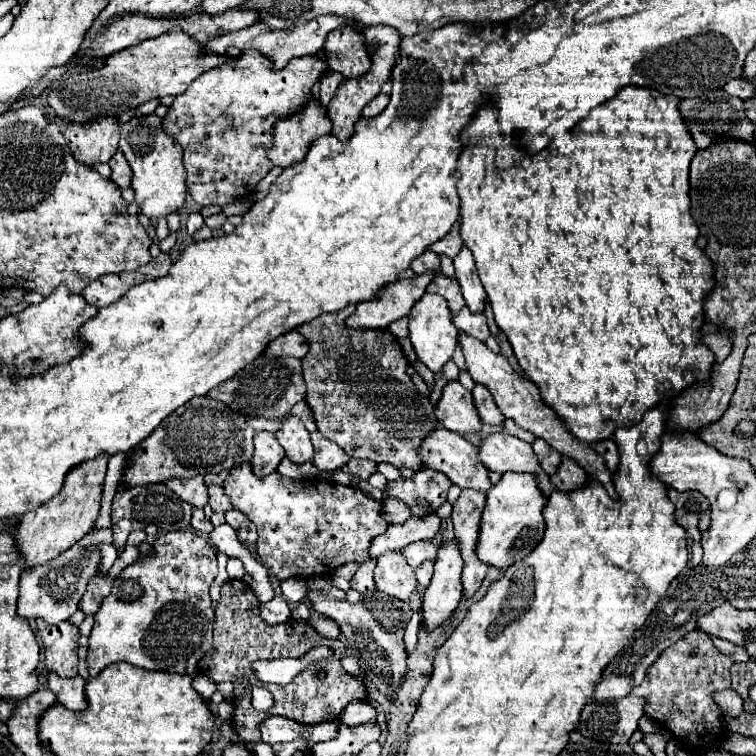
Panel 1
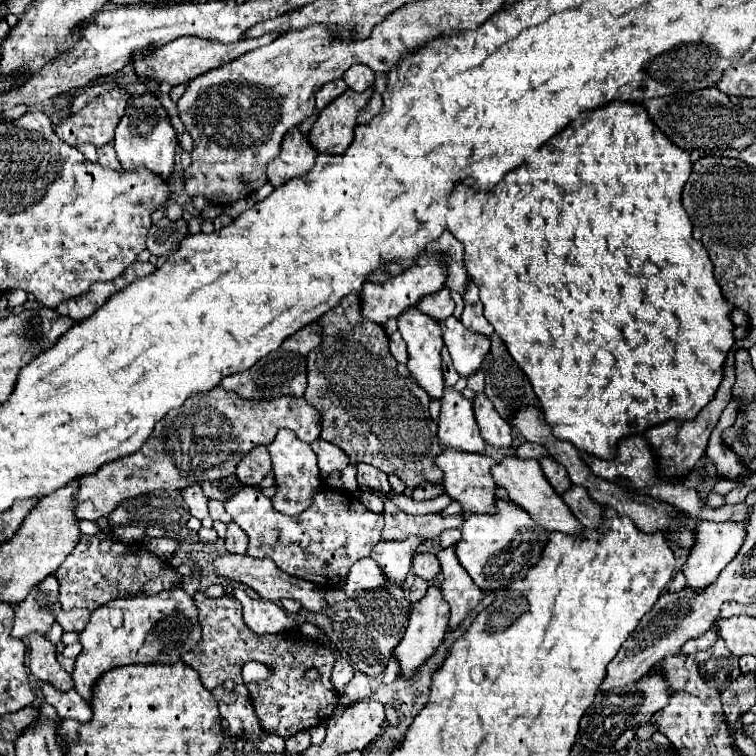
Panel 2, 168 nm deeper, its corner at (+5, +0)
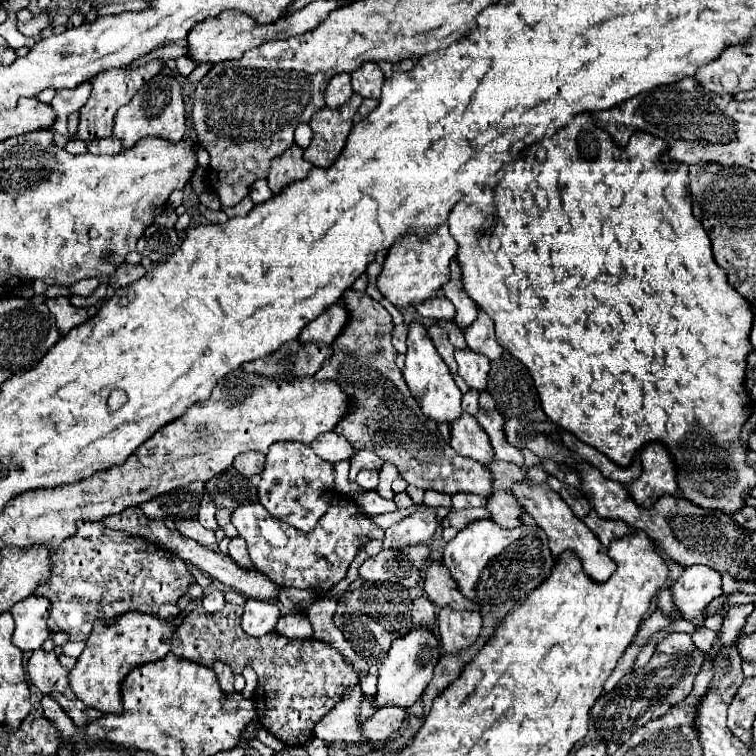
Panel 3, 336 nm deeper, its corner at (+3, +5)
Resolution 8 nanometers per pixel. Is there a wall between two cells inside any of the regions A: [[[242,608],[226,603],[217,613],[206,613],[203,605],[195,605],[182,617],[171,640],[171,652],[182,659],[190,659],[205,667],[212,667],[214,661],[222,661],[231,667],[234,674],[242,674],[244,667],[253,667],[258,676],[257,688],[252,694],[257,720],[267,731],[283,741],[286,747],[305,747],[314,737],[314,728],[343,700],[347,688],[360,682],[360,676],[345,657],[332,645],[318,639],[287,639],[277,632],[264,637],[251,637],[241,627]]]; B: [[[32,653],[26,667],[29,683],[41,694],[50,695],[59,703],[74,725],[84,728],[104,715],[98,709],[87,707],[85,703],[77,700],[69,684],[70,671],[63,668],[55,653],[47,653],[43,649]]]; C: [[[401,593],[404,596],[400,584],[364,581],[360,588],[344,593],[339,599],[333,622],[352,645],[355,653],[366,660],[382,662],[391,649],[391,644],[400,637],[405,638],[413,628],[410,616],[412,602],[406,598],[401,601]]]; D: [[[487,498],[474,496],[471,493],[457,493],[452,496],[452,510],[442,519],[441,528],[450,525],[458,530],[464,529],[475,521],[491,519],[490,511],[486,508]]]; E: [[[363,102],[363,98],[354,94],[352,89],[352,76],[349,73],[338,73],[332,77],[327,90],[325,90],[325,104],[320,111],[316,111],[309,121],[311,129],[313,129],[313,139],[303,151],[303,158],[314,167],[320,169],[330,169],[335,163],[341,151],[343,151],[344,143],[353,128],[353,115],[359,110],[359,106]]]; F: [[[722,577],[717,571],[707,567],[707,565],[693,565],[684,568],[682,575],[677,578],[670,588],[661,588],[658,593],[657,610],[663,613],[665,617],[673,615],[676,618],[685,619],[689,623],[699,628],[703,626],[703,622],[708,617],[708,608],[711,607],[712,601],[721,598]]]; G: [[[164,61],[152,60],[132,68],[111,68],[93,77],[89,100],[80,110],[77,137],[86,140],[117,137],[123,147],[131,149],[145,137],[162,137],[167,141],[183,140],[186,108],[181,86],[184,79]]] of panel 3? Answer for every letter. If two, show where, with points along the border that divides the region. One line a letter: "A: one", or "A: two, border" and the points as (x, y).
A: one
B: two, border (49, 694), (55, 691), (61, 692), (68, 698), (76, 698)
C: one
D: two, border (452, 508), (461, 509), (478, 506), (485, 508)
E: two, border (354, 94), (349, 100), (334, 109), (326, 107)
F: two, border (670, 587), (672, 604), (675, 610), (674, 614)
G: two, border (165, 67), (152, 76), (114, 113), (112, 135)

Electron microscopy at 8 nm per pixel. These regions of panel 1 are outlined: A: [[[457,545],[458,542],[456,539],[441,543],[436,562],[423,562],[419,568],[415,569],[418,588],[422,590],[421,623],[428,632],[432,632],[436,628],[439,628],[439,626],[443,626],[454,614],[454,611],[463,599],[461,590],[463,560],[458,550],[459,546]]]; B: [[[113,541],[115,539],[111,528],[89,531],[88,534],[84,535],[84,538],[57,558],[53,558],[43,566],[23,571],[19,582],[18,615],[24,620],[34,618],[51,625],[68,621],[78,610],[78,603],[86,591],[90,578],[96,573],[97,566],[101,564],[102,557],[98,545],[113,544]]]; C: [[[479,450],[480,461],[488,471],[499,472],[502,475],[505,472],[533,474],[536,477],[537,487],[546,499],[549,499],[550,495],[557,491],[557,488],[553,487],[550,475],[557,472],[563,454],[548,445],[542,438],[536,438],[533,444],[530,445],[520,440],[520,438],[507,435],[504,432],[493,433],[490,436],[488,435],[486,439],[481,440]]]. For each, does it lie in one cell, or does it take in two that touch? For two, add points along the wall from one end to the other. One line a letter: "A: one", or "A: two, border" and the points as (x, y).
A: two, border (434, 563), (432, 575), (424, 590)
B: one
C: two, border (531, 444), (531, 448), (543, 471), (549, 475)

